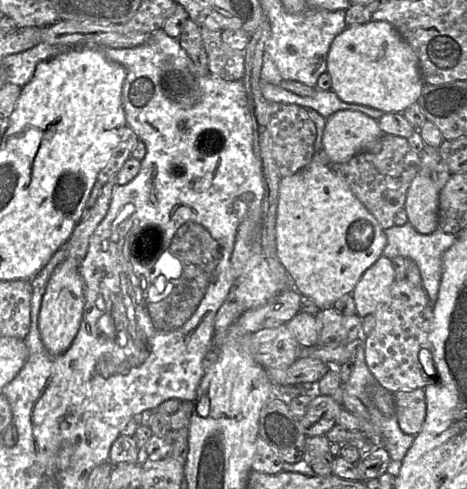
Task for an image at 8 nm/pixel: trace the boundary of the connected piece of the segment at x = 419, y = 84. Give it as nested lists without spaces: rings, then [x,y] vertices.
[[[371,20],[364,24],[346,27],[331,43],[326,71],[331,77],[331,90],[342,101],[365,105],[384,113],[403,113],[408,106],[417,102],[424,85],[416,53],[387,21]]]

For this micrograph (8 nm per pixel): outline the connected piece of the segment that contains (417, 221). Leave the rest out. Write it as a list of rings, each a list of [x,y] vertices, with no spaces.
[[[427,169],[418,171],[412,180],[403,209],[407,221],[421,234],[430,234],[438,226],[439,191],[433,183]]]

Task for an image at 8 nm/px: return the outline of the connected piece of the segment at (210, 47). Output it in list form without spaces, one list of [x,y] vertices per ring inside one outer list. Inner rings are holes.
[[[201,27],[209,71],[225,81],[240,80],[245,71],[243,52],[226,45],[221,39],[221,32]]]

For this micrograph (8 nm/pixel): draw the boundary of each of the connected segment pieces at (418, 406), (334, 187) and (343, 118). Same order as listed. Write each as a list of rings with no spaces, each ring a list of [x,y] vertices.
[[[404,389],[393,395],[400,429],[416,437],[422,430],[427,413],[425,390]]]
[[[312,160],[296,174],[280,179],[276,217],[277,256],[294,289],[312,299],[319,309],[332,307],[341,296],[351,294],[365,270],[382,255],[386,243],[386,235],[378,221],[328,165]]]
[[[340,110],[326,119],[322,145],[330,163],[345,163],[361,152],[377,153],[382,135],[377,120],[355,110]]]

